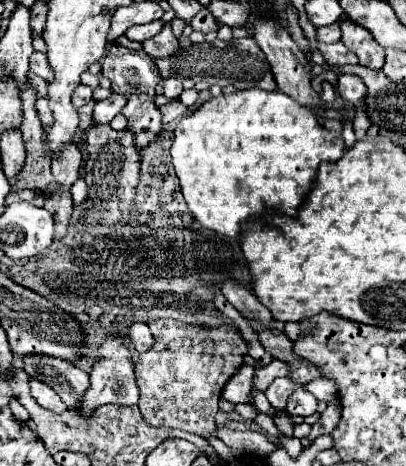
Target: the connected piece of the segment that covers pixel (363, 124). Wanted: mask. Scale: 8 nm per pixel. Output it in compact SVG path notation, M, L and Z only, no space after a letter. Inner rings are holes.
M361 103L356 107L355 118L353 120L353 128L356 135L356 139L361 139L361 133L367 133L371 123L366 113L366 107L364 103Z

